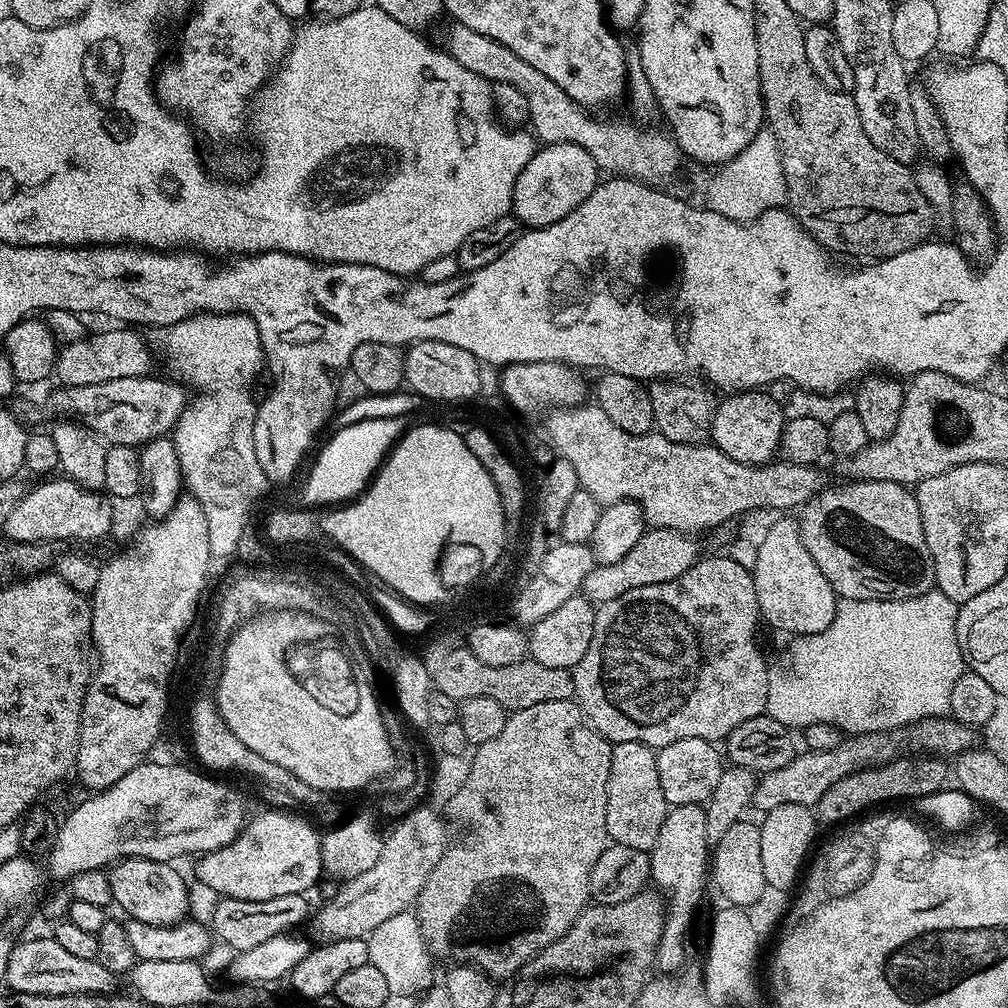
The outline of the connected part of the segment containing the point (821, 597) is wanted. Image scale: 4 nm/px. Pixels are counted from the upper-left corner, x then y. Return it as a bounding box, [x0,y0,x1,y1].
[751,516,838,636]

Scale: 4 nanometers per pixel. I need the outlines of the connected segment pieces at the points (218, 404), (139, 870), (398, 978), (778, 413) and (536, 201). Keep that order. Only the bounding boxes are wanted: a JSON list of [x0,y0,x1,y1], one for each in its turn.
[[151,312,266,557],[107,858,189,926],[366,911,434,998],[710,390,786,464],[511,144,602,229]]

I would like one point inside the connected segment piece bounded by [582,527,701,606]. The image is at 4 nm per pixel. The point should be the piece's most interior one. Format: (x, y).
(661, 555)

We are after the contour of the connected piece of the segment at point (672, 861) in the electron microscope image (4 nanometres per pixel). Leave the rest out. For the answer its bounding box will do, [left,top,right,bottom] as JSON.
[650,804,710,974]

